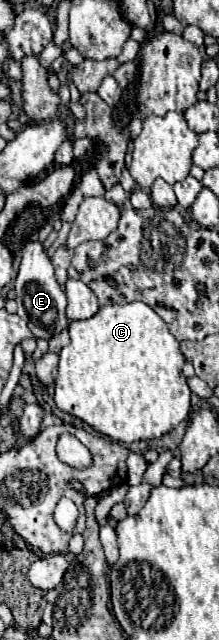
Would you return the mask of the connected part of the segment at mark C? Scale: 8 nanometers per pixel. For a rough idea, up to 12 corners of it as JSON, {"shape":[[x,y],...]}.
{"shape":[[147,303],[71,321],[57,409],[121,443],[187,419]]}

